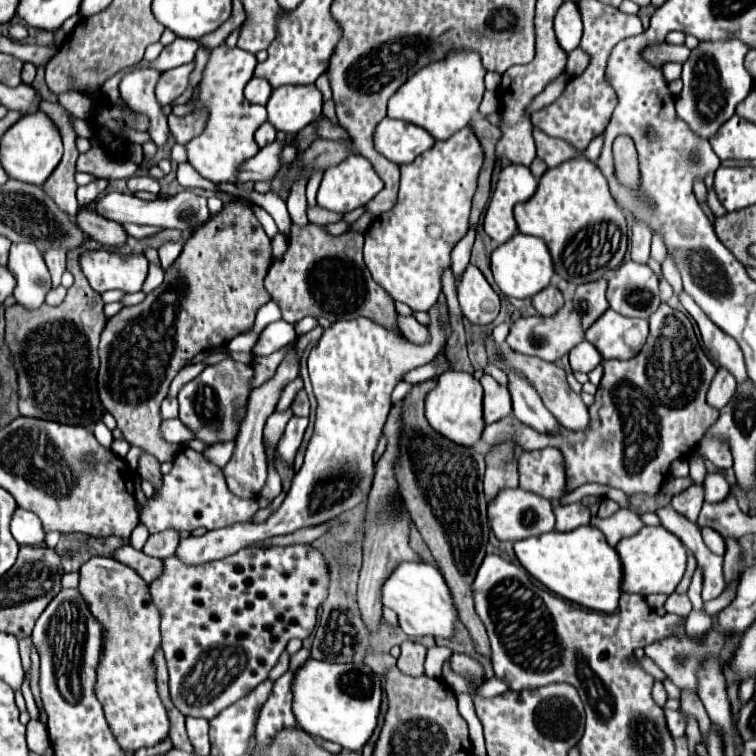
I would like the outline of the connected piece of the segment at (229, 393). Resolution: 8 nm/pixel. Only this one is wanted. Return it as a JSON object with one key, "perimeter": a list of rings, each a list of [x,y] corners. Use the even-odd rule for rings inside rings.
{"perimeter":[[[224,359],[216,365],[208,365],[196,379],[192,379],[190,383],[186,383],[180,393],[178,393],[178,403],[180,403],[180,421],[184,425],[188,425],[192,431],[196,431],[196,437],[202,439],[208,445],[220,443],[220,441],[230,441],[236,439],[238,435],[238,425],[234,423],[234,405],[244,405],[248,401],[248,393],[250,393],[250,377],[252,377],[252,367],[244,365],[244,363],[236,363],[232,359]]]}

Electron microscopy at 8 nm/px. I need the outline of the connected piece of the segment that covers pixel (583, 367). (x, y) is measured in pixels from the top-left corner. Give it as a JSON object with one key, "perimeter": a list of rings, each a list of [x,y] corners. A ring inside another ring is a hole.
{"perimeter":[[[586,339],[570,351],[570,367],[572,367],[572,371],[590,373],[590,371],[592,371],[594,367],[598,367],[600,363],[602,363],[602,355],[600,355],[598,349],[594,349],[594,345],[590,345],[590,341],[586,341]]]}

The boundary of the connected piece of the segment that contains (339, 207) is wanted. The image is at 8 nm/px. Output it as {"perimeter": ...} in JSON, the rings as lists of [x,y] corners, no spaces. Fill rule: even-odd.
{"perimeter":[[[350,155],[346,157],[346,161],[342,161],[336,167],[330,167],[324,173],[318,189],[318,205],[334,213],[348,213],[348,211],[354,211],[356,207],[364,207],[382,187],[384,183],[372,169],[370,161],[364,159],[362,155]]]}

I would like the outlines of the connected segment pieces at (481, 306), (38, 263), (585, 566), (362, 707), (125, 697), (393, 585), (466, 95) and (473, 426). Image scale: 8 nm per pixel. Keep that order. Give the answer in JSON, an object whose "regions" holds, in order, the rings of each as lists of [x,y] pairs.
{"regions":[[[[468,265],[458,281],[458,301],[466,319],[488,325],[498,317],[500,299],[476,265]]],[[[14,243],[10,249],[8,269],[18,283],[14,289],[16,301],[28,309],[42,305],[52,285],[40,249],[34,243]]],[[[586,525],[568,533],[550,531],[542,537],[528,537],[514,543],[514,551],[524,569],[552,593],[592,611],[614,613],[618,609],[624,569],[616,549],[606,543],[606,537],[598,527]]],[[[308,659],[294,675],[292,695],[292,711],[298,725],[306,733],[334,741],[348,751],[360,751],[372,737],[378,723],[382,705],[382,677],[368,665]]],[[[92,557],[80,569],[78,591],[102,625],[102,653],[94,693],[104,707],[116,743],[124,753],[158,745],[170,735],[170,717],[156,687],[154,655],[162,649],[162,635],[160,613],[150,597],[148,583],[112,557]]],[[[400,563],[382,587],[382,603],[398,615],[398,623],[408,637],[430,635],[434,639],[452,639],[456,635],[458,609],[442,573],[430,563]]],[[[456,51],[446,61],[430,63],[410,77],[394,97],[388,101],[388,117],[402,119],[426,129],[438,141],[450,139],[458,129],[464,129],[478,113],[484,95],[484,75],[480,55],[472,51]]],[[[446,371],[438,377],[436,387],[426,395],[426,419],[438,433],[458,445],[474,445],[484,429],[482,421],[482,385],[474,375],[464,371]]]]}

